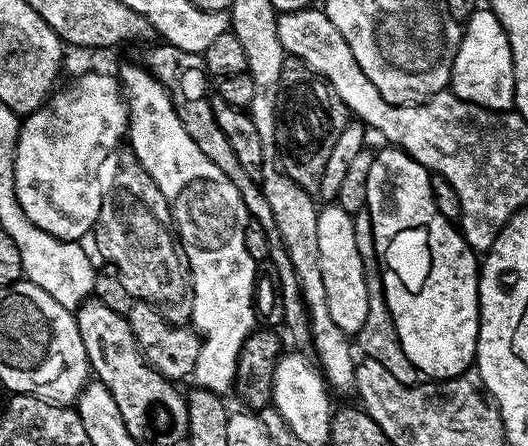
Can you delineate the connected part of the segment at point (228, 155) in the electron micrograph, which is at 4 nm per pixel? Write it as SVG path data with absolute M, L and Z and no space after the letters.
M157 42L146 48L149 49L145 52L145 60L143 59L144 67L148 68L149 73L164 88L169 89L169 94L173 97L175 114L179 114L179 122L183 122L183 130L191 134L195 146L203 150L206 160L215 162L215 166L223 170L227 178L231 178L235 190L239 190L239 198L243 198L243 206L249 211L251 219L259 222L259 226L263 226L263 234L267 234L269 243L268 263L276 275L277 286L281 293L283 324L289 327L289 332L295 339L308 341L309 311L305 309L299 278L295 278L295 266L291 266L291 258L287 258L287 250L283 247L283 238L279 238L279 226L275 226L275 214L271 214L271 202L267 202L260 183L243 170L239 158L235 158L235 150L231 150L231 142L227 142L227 136L223 134L223 130L219 130L219 122L215 122L213 101L210 99L211 77L205 68L204 55L179 50L166 42Z

